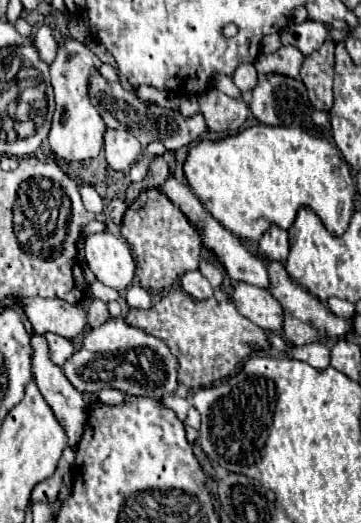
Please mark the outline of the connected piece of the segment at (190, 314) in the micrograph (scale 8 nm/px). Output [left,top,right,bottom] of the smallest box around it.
[125,289,269,389]

